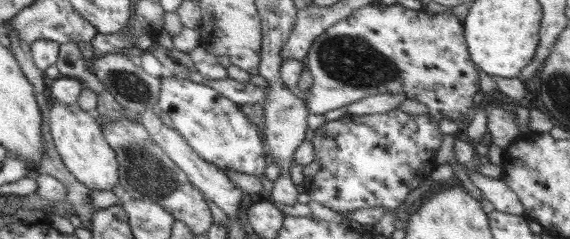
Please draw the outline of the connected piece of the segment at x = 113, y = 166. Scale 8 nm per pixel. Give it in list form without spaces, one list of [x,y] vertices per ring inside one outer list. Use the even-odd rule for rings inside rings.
[[[50,100],[50,132],[55,149],[65,167],[82,183],[93,191],[111,191],[118,184],[117,156],[104,138],[101,124],[89,112],[56,100]]]

